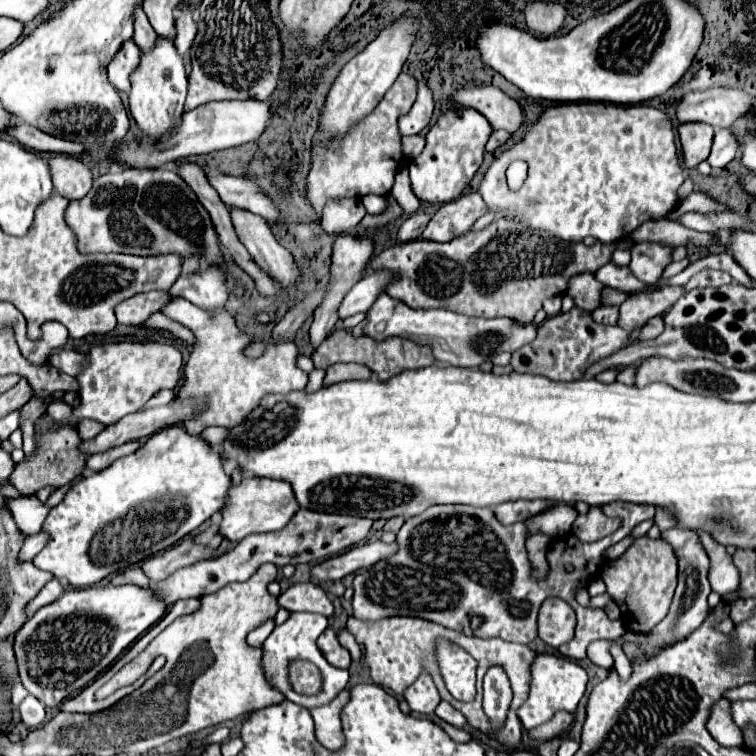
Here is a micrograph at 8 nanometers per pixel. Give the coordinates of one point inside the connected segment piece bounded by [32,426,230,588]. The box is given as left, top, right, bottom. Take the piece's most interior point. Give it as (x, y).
(143, 503)

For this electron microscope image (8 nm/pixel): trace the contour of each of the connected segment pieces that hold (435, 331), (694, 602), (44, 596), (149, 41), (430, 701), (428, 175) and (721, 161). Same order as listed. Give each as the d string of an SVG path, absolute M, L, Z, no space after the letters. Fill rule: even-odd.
M380 294L376 298L366 314L364 326L364 334L376 342L400 336L420 346L428 346L438 362L462 368L478 368L482 362L492 360L500 352L516 352L524 344L530 344L536 338L536 332L538 326L534 322L520 324L508 318L470 318L448 310L414 310L388 294Z
M670 528L670 530L664 530L662 532L662 540L670 542L676 556L678 556L678 588L676 588L676 594L674 594L674 600L672 600L672 606L670 606L670 612L668 616L658 624L654 626L650 632L644 634L644 640L638 638L638 634L634 632L626 632L624 636L620 636L618 640L614 642L608 642L608 640L596 640L588 646L588 658L598 664L598 666L604 666L604 668L612 668L614 666L614 660L610 656L610 644L618 644L622 646L624 642L630 642L634 644L644 656L654 656L658 650L666 648L666 646L672 646L680 640L684 640L686 636L690 636L706 618L708 618L708 604L706 604L706 598L708 594L712 592L710 586L708 586L708 570L710 570L710 558L704 550L704 546L700 544L700 538L694 530L688 530L688 528Z
M52 578L52 580L50 580L50 582L36 594L36 598L34 598L32 602L28 602L28 606L26 606L26 618L32 616L32 612L36 612L38 608L56 602L62 594L64 594L64 590L62 590L60 582L58 582L56 578Z
M138 8L136 10L136 22L134 22L134 36L132 40L138 44L138 48L142 48L142 52L150 52L152 46L158 40L158 34L154 32L154 28L150 26L146 14Z
M422 672L418 680L404 692L404 700L408 702L410 710L418 714L430 714L440 702L440 694L432 682L432 676Z
M452 108L444 112L426 134L424 152L410 164L410 182L418 200L426 204L446 204L460 198L482 164L490 134L492 126L474 108Z
M716 130L714 144L712 144L712 152L708 156L710 166L714 170L726 168L726 164L736 158L736 152L738 152L738 142L732 136L732 132L730 130Z

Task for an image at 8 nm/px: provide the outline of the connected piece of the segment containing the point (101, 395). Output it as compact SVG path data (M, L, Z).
M128 340L126 342L106 342L106 344L92 346L86 352L86 366L76 376L76 380L80 384L80 390L78 390L80 404L72 408L70 418L60 420L56 424L78 428L78 422L84 418L102 420L102 422L118 422L122 416L140 410L158 390L176 388L180 384L180 380L182 380L182 354L172 344L158 342L158 340L150 340L150 342L128 342Z

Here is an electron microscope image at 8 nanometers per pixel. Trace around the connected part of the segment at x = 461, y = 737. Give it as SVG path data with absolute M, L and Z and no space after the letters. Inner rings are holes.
M430 714L428 718L430 718L432 722L436 722L440 728L444 728L444 730L446 730L446 732L448 732L448 734L450 734L454 740L458 740L458 742L468 742L468 740L472 738L472 736L470 736L466 730L457 728L455 726L450 726L450 724L446 724L444 720L440 720L440 718L438 718L438 716L434 716L434 714Z

